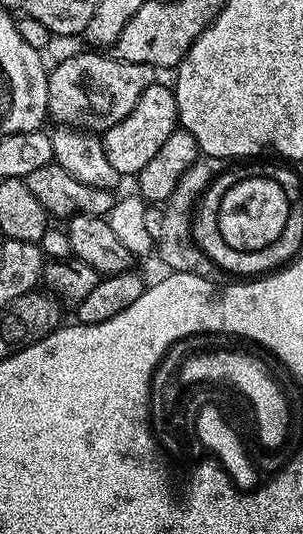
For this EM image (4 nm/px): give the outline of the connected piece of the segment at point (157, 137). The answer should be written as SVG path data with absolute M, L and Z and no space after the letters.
M155 84L143 92L140 100L136 100L136 108L132 108L124 120L112 124L112 128L101 135L104 156L108 156L108 161L119 176L137 176L176 129L179 129L178 105L173 89L169 85Z

